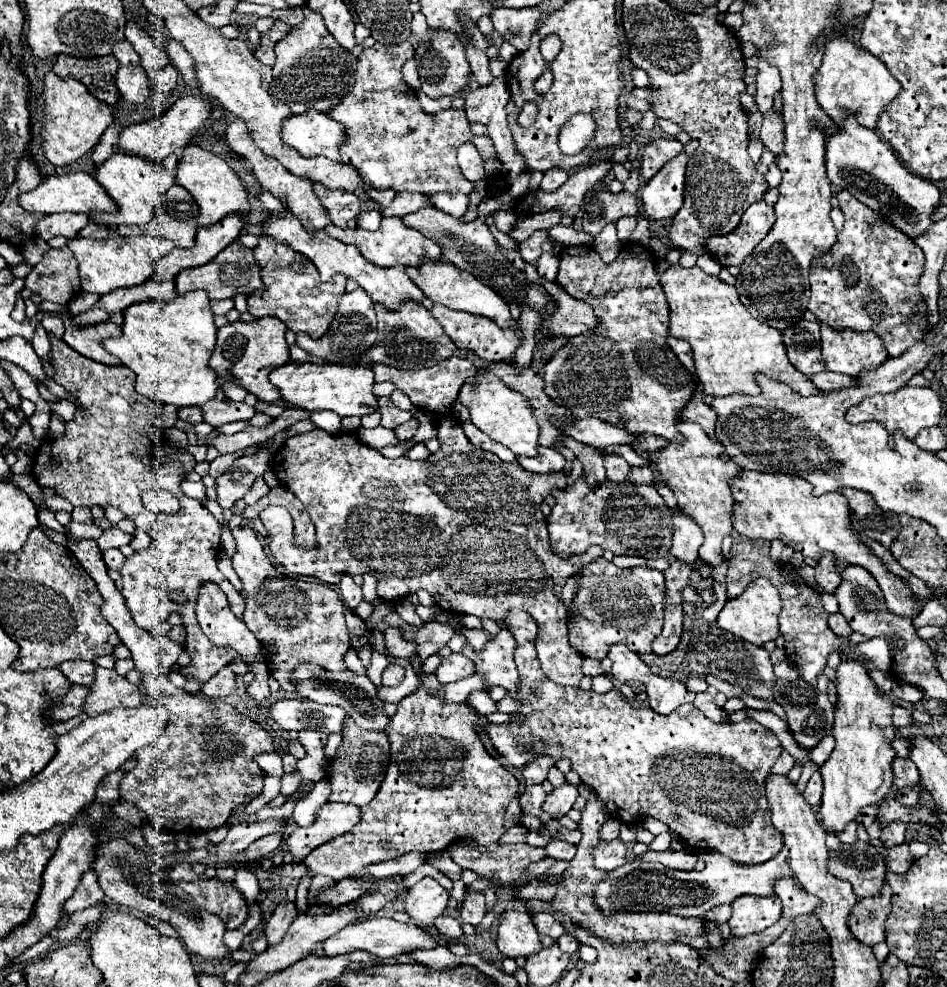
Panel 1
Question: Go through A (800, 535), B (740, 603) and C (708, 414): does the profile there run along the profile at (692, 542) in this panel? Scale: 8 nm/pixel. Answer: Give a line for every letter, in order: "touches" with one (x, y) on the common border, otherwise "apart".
A: apart
B: apart
C: apart

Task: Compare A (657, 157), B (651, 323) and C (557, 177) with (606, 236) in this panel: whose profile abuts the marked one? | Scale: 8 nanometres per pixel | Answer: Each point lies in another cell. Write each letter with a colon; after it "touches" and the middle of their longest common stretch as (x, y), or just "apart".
A: apart
B: touches (601, 258)
C: apart

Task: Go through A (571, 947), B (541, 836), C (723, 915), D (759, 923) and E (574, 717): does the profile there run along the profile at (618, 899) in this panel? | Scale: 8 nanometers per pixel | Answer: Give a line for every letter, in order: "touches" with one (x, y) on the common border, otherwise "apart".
A: apart
B: apart
C: touches (716, 906)
D: touches (752, 894)
E: touches (741, 862)

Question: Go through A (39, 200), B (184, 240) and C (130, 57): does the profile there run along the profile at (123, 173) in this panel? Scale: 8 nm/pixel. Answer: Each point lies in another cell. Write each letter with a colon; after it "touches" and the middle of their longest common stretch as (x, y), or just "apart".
A: touches (109, 195)
B: touches (159, 202)
C: apart

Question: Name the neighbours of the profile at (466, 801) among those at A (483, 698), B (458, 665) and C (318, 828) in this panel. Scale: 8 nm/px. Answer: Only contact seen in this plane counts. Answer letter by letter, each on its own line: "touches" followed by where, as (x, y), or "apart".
A: touches (473, 707)
B: touches (438, 679)
C: touches (335, 836)

